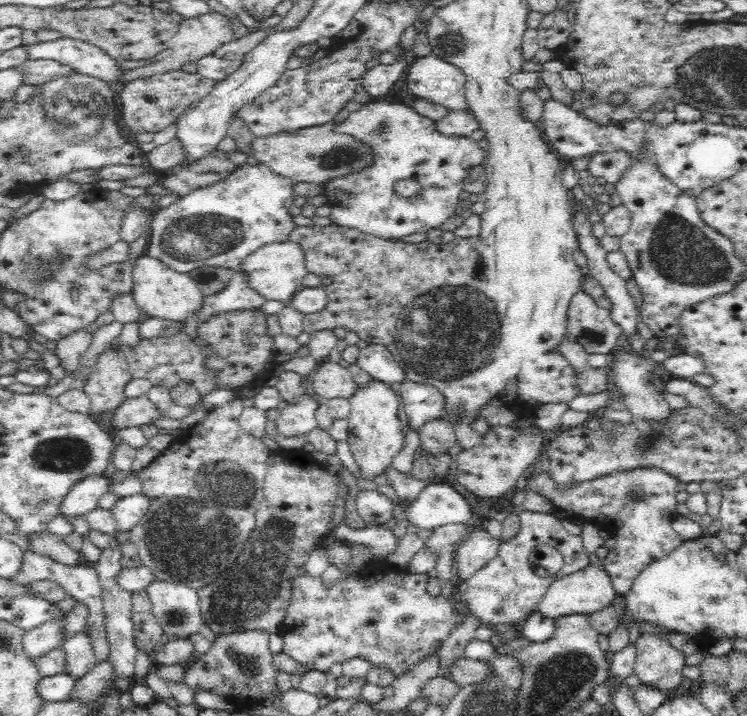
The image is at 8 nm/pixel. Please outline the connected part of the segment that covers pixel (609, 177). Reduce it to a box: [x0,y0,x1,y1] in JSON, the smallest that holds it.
[589,149,633,182]

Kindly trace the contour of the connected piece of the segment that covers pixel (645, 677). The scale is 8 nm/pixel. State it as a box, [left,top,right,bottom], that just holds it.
[634,634,686,693]

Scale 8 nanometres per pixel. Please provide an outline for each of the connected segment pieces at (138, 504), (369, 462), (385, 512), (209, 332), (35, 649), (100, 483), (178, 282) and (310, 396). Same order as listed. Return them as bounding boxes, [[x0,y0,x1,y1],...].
[[111,493,150,533],[347,379,404,480],[357,490,396,526],[198,310,280,390],[22,622,63,664],[59,476,109,521],[131,254,204,322],[275,391,320,438]]

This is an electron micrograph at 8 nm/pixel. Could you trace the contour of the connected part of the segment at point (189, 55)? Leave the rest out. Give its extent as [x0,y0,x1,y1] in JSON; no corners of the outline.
[124,11,234,82]

